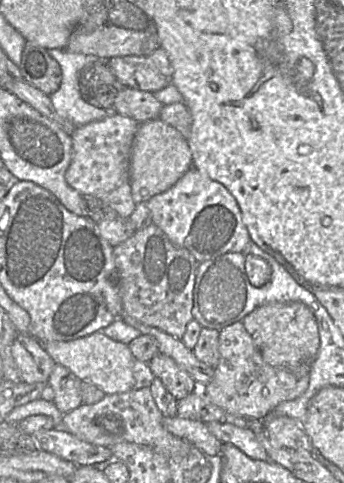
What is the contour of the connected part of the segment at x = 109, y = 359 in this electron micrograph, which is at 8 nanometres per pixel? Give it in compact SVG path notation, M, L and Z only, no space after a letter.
M101 331L70 341L42 343L55 364L68 368L80 380L89 382L105 394L124 393L134 386L134 357L127 344L115 341Z

